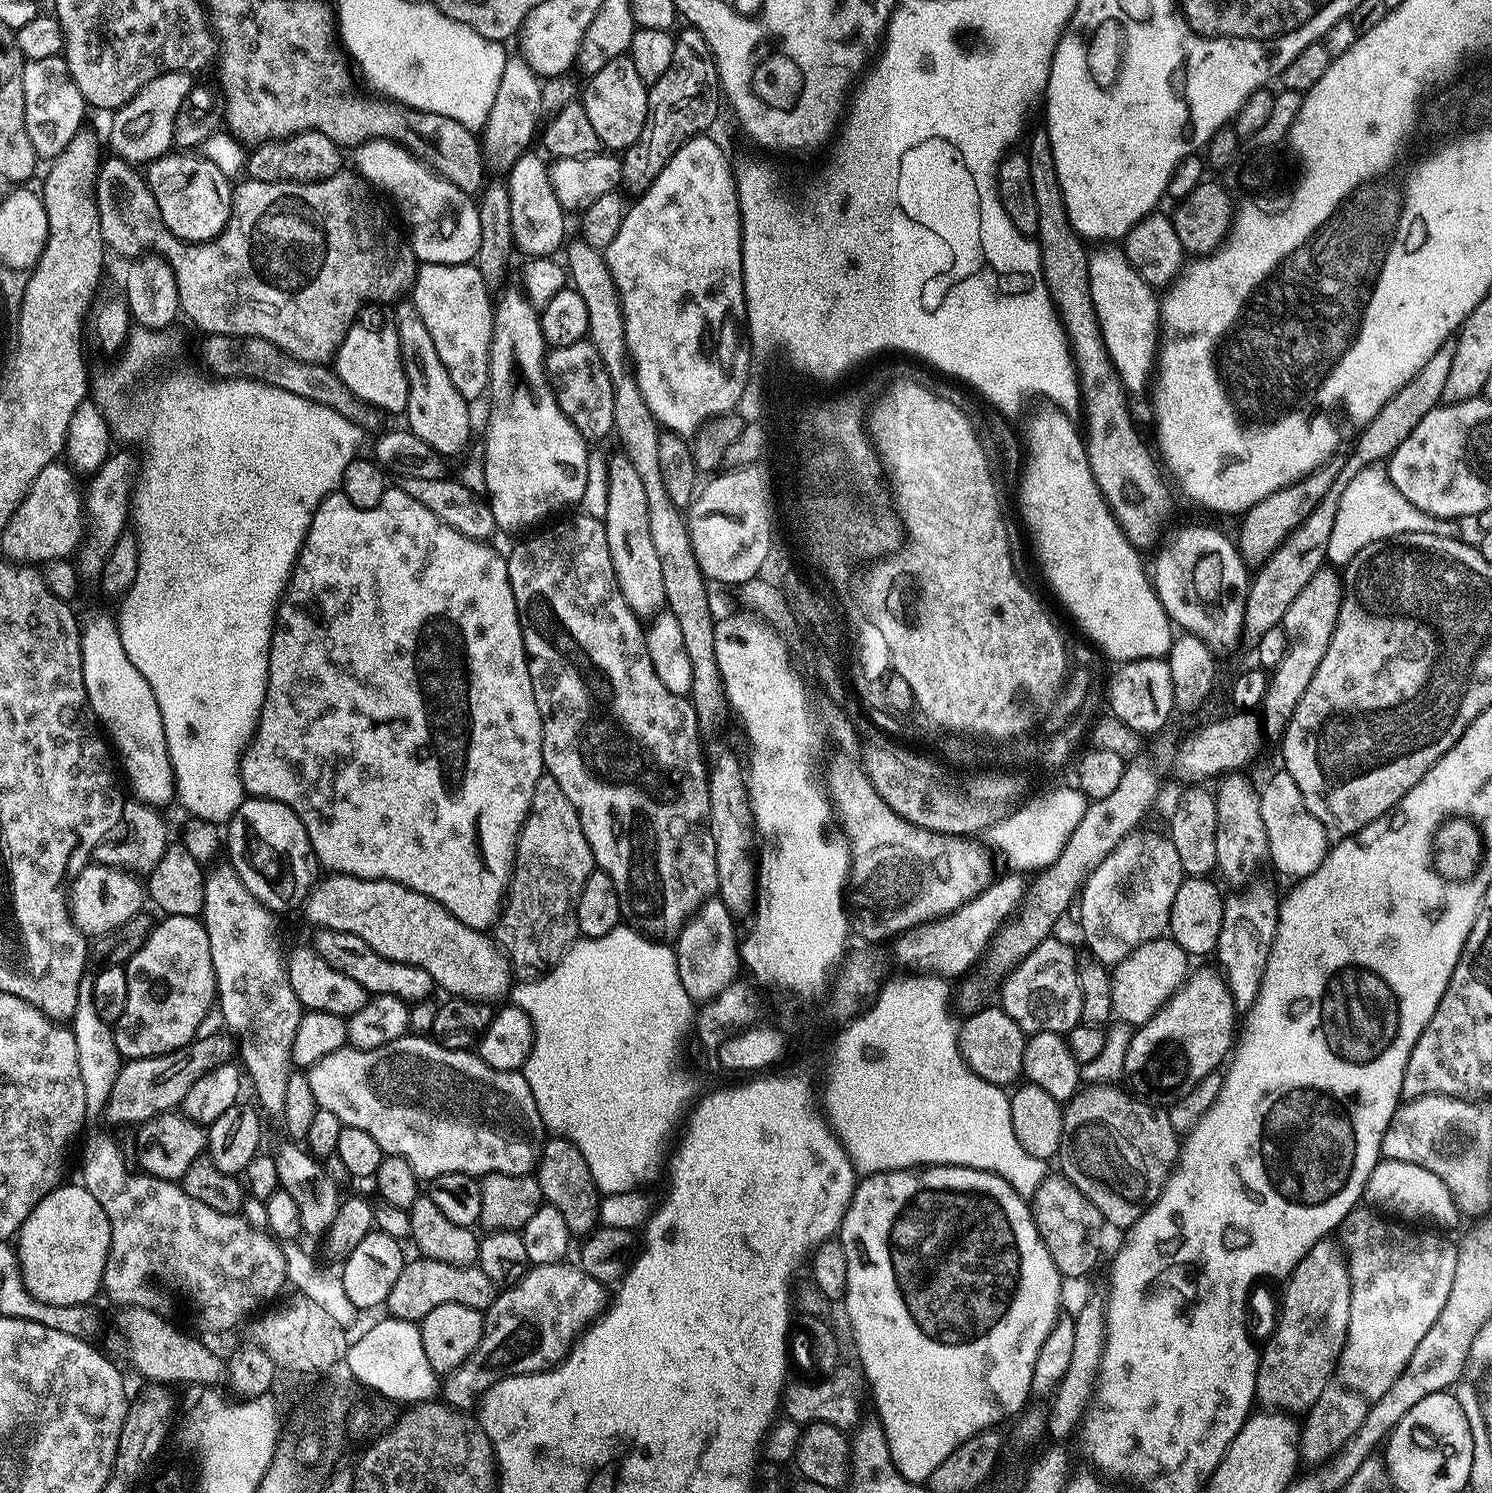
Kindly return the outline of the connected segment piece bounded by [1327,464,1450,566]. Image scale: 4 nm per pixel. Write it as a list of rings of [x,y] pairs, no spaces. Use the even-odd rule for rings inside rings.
[[[1370,464],[1354,477],[1354,482],[1350,482],[1350,486],[1346,486],[1346,491],[1342,493],[1342,502],[1338,502],[1338,515],[1334,518],[1334,530],[1330,530],[1327,563],[1332,566],[1340,566],[1336,564],[1348,566],[1351,565],[1352,559],[1363,548],[1379,540],[1385,540],[1398,534],[1438,534],[1439,536],[1447,536],[1450,532],[1448,527],[1450,527],[1449,521],[1438,520],[1429,512],[1424,512],[1414,502],[1407,500],[1402,494],[1402,490],[1398,490],[1398,486],[1392,481],[1387,467],[1380,464]]]

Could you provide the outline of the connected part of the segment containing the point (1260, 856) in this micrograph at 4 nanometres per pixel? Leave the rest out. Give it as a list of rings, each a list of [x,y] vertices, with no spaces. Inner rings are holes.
[[[1232,771],[1221,775],[1218,780],[1220,785],[1214,788],[1218,814],[1216,862],[1219,871],[1224,871],[1225,878],[1230,883],[1236,884],[1232,886],[1247,885],[1253,879],[1252,874],[1256,867],[1263,859],[1265,861],[1268,853],[1266,826],[1262,822],[1260,813],[1260,794],[1257,785],[1252,785],[1244,775],[1243,771]]]

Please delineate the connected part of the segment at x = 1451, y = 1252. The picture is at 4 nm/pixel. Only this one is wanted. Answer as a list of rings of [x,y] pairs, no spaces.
[[[1357,1206],[1338,1229],[1338,1244],[1346,1257],[1350,1280],[1350,1322],[1340,1355],[1338,1380],[1348,1391],[1356,1392],[1368,1402],[1380,1400],[1404,1373],[1418,1342],[1422,1342],[1438,1314],[1442,1314],[1442,1306],[1446,1306],[1446,1298],[1450,1298],[1450,1286],[1454,1286],[1457,1245],[1439,1236],[1444,1235],[1439,1231],[1415,1232],[1412,1228],[1415,1227],[1385,1218],[1371,1207]]]

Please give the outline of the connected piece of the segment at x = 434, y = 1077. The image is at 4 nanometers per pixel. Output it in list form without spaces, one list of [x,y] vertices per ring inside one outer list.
[[[405,1034],[402,1038],[398,1038],[386,1046],[378,1046],[374,1050],[362,1050],[351,1046],[334,1050],[334,1054],[326,1054],[320,1060],[314,1061],[307,1069],[306,1075],[310,1090],[314,1092],[317,1108],[330,1110],[330,1114],[334,1114],[334,1118],[338,1118],[343,1127],[366,1130],[366,1134],[370,1134],[370,1138],[374,1138],[374,1142],[378,1142],[378,1146],[384,1153],[390,1156],[403,1156],[406,1162],[410,1162],[414,1174],[421,1181],[427,1182],[438,1174],[446,1174],[447,1172],[461,1172],[483,1178],[490,1172],[510,1174],[511,1176],[527,1176],[537,1171],[540,1154],[544,1151],[546,1143],[546,1129],[538,1114],[534,1094],[530,1094],[530,1086],[526,1082],[523,1071],[494,1070],[475,1051],[455,1052],[449,1048],[443,1048],[427,1035]]]

